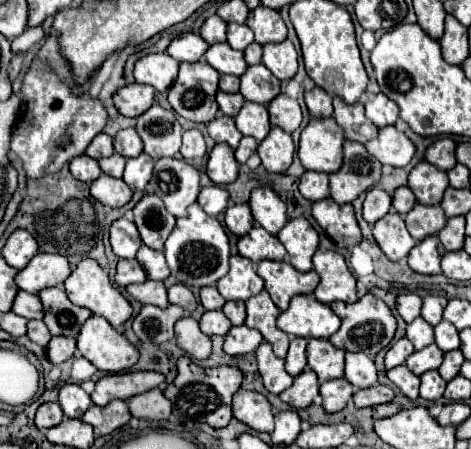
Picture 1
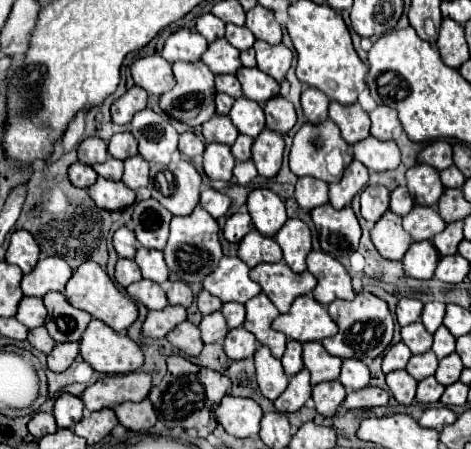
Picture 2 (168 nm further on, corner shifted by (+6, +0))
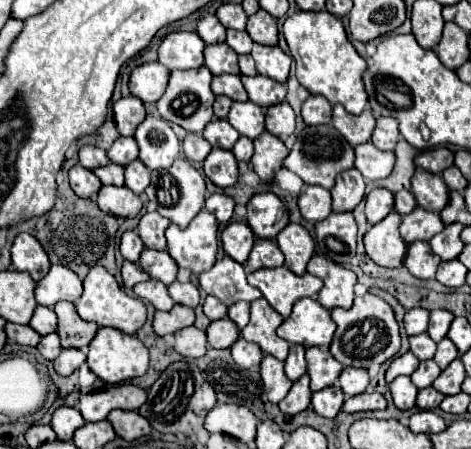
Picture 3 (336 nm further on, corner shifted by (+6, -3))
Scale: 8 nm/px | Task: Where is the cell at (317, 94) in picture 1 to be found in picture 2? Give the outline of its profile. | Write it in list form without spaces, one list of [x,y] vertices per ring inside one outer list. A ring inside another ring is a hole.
[[[309,87],[301,93],[301,107],[307,121],[311,123],[321,123],[327,119],[327,105],[329,105],[329,97],[319,89]]]

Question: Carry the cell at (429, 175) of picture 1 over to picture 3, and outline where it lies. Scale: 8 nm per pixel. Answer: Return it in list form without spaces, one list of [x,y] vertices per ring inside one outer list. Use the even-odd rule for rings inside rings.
[[[417,170],[411,180],[411,192],[417,204],[431,212],[441,212],[449,200],[449,188],[445,186],[441,174],[433,174],[427,170]]]

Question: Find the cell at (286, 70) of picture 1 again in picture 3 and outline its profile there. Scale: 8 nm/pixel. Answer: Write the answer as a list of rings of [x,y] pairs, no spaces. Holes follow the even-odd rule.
[[[255,44],[251,56],[253,56],[257,72],[261,76],[273,78],[277,82],[287,82],[291,58],[279,46],[261,46],[261,44]]]

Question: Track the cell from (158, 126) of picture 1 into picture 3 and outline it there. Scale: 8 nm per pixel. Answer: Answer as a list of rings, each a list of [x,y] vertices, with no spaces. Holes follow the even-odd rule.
[[[147,116],[133,136],[139,144],[141,162],[151,168],[169,168],[179,158],[179,140],[163,118]]]

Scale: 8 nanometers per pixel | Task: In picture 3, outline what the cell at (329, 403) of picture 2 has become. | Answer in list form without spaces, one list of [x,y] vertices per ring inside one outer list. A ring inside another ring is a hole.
[[[329,386],[325,390],[319,390],[313,394],[313,400],[311,400],[311,406],[317,414],[321,414],[323,418],[335,418],[341,410],[345,402],[345,394],[341,392],[341,388],[337,386]]]

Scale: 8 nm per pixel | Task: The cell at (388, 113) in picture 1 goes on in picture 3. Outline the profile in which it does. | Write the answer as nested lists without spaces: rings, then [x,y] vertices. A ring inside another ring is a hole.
[[[377,118],[377,126],[373,130],[373,144],[379,150],[393,150],[399,140],[399,130],[397,130],[397,120],[389,118]]]

